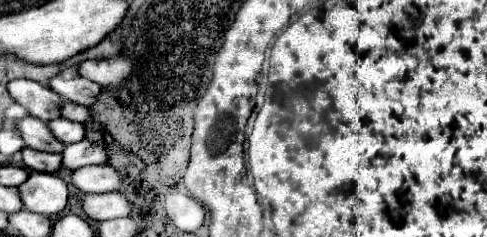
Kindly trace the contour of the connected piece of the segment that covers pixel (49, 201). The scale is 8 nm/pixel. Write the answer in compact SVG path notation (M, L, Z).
M30 172L28 180L18 186L22 204L36 214L60 214L68 200L68 188L62 178L46 172Z

